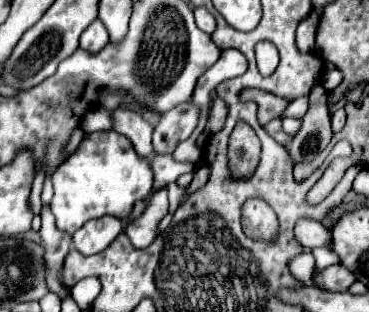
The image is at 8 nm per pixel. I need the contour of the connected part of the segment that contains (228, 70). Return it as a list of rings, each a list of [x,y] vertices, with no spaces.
[[[223,49],[221,51],[221,57],[205,69],[205,73],[197,79],[197,85],[195,85],[195,91],[193,91],[193,97],[191,101],[195,101],[195,105],[199,107],[199,125],[195,129],[195,137],[205,129],[205,121],[207,121],[207,113],[209,113],[209,95],[211,91],[227,81],[227,79],[233,79],[233,77],[239,77],[247,71],[247,59],[241,51],[237,49]]]

